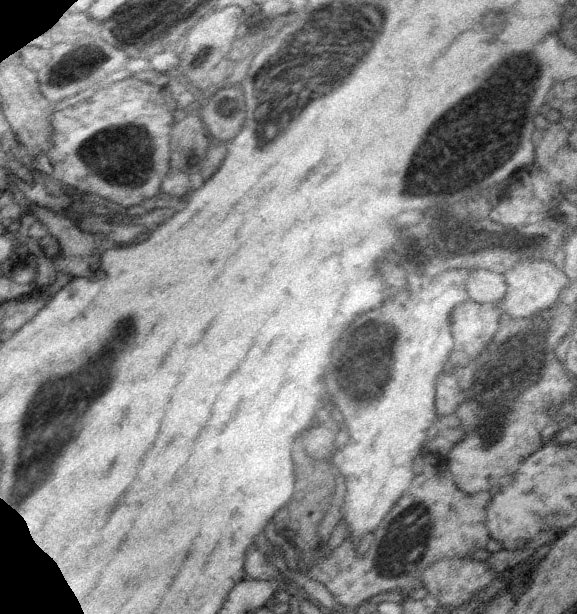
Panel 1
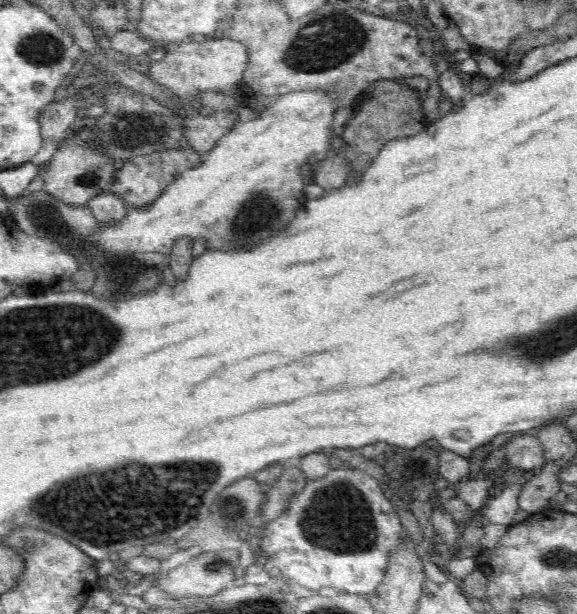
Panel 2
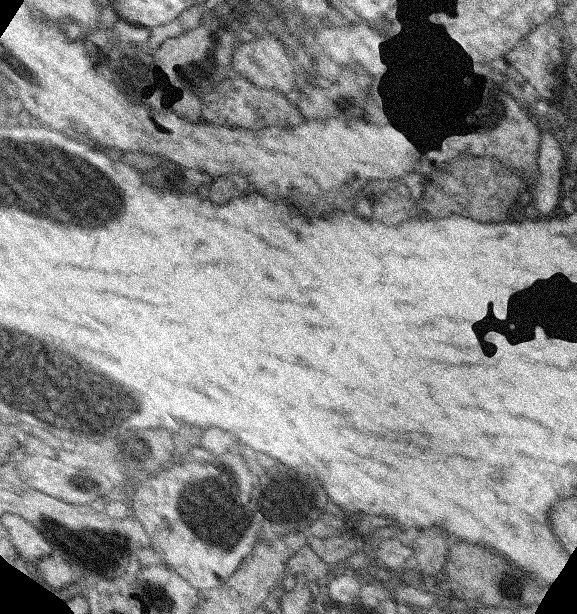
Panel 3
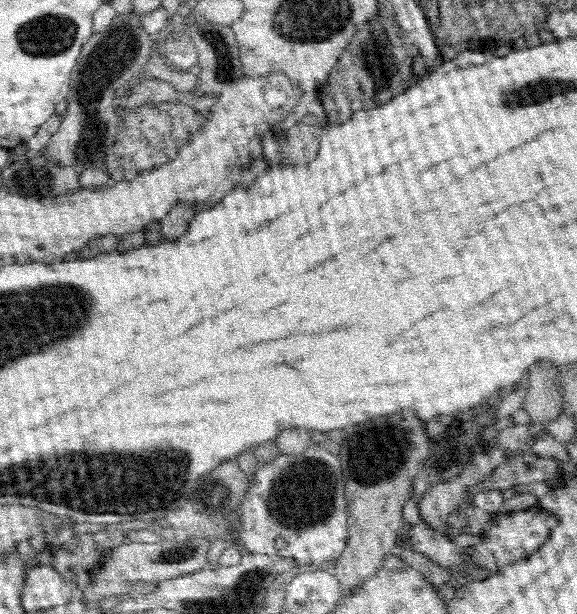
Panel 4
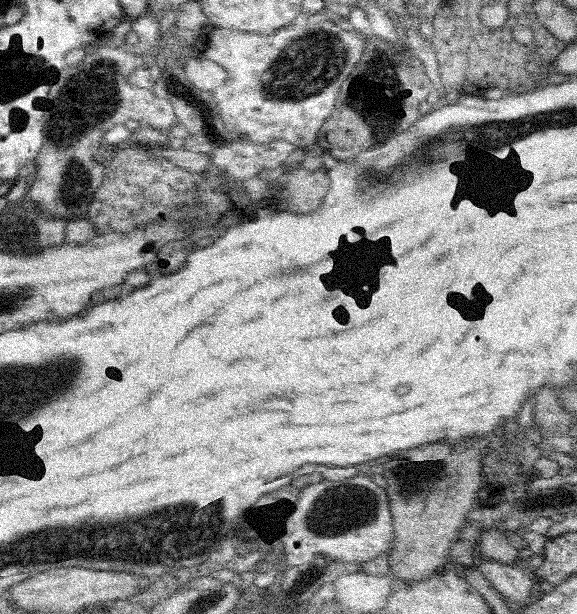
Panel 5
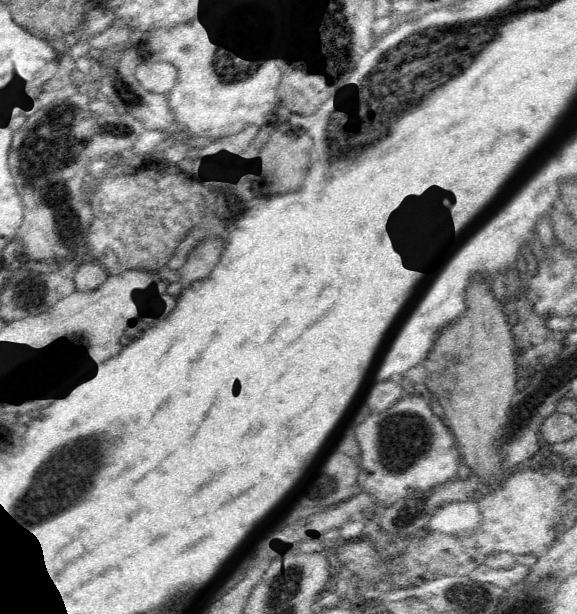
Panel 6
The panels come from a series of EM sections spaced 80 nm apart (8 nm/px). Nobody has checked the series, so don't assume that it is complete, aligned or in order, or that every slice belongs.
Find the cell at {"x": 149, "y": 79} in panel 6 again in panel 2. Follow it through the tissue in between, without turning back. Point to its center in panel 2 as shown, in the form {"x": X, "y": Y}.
{"x": 190, "y": 67}

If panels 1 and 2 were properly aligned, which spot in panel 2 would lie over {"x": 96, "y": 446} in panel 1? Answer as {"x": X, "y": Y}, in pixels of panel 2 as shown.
{"x": 526, "y": 297}

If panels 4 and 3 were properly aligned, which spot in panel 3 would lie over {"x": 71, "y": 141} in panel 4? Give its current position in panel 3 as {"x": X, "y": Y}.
{"x": 187, "y": 49}

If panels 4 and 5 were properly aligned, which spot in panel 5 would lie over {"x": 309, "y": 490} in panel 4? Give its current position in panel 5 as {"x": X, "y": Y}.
{"x": 353, "y": 511}

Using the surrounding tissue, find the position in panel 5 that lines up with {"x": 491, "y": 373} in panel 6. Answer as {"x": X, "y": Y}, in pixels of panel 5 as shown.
{"x": 453, "y": 483}

